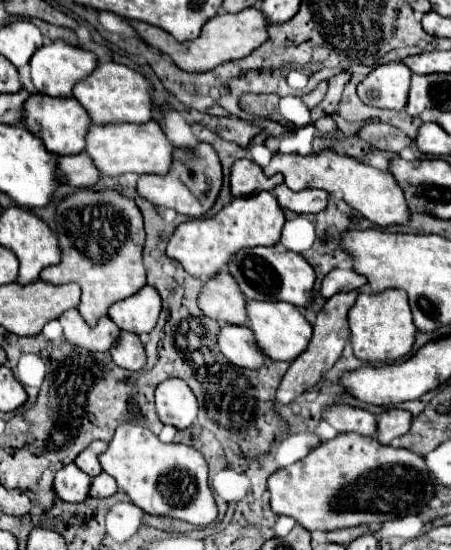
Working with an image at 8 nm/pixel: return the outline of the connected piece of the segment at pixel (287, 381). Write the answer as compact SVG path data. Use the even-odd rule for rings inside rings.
M351 291L351 293L339 293L339 295L333 295L325 305L323 309L319 311L317 315L317 321L313 325L313 337L307 345L307 351L303 355L299 355L289 371L285 373L279 389L277 389L277 399L279 403L291 403L295 397L299 397L303 391L307 391L309 387L313 387L321 375L331 369L335 365L335 361L341 357L341 351L349 339L349 325L347 325L347 311L351 309L351 305L355 303L355 297L357 297L357 291Z

